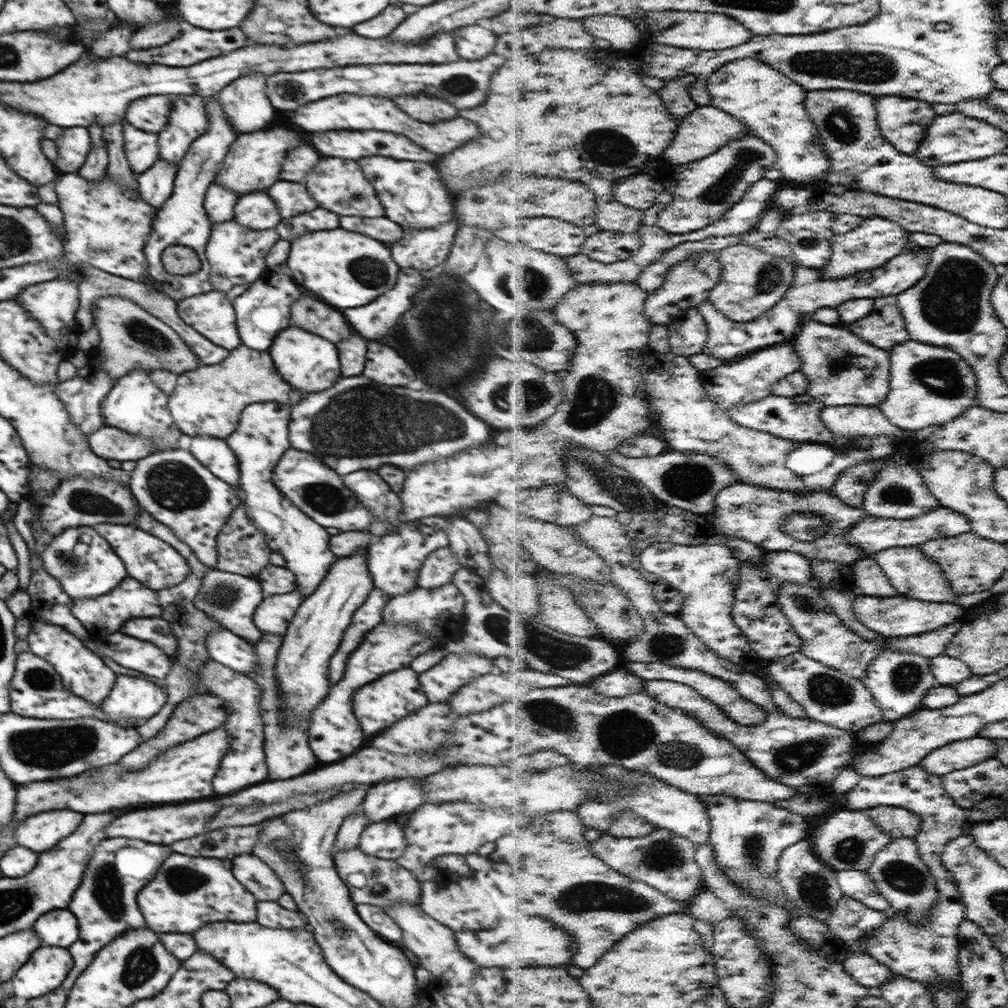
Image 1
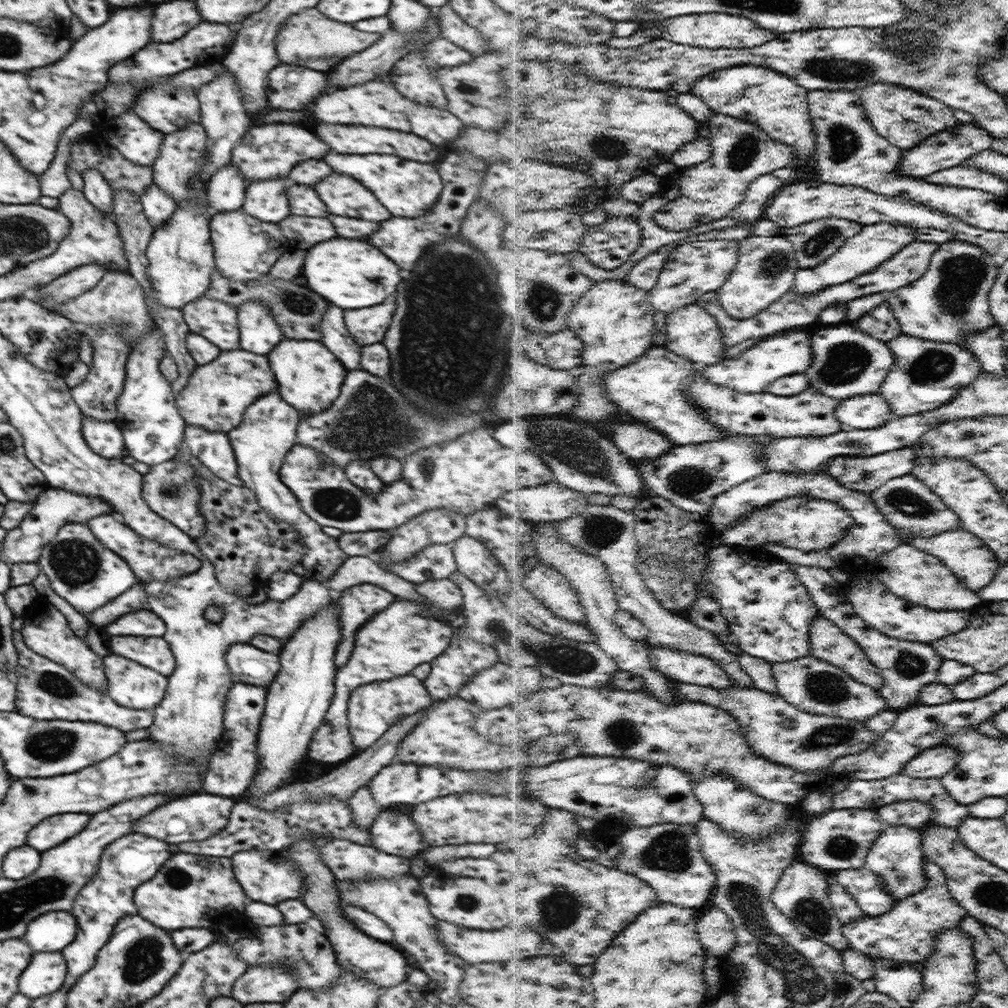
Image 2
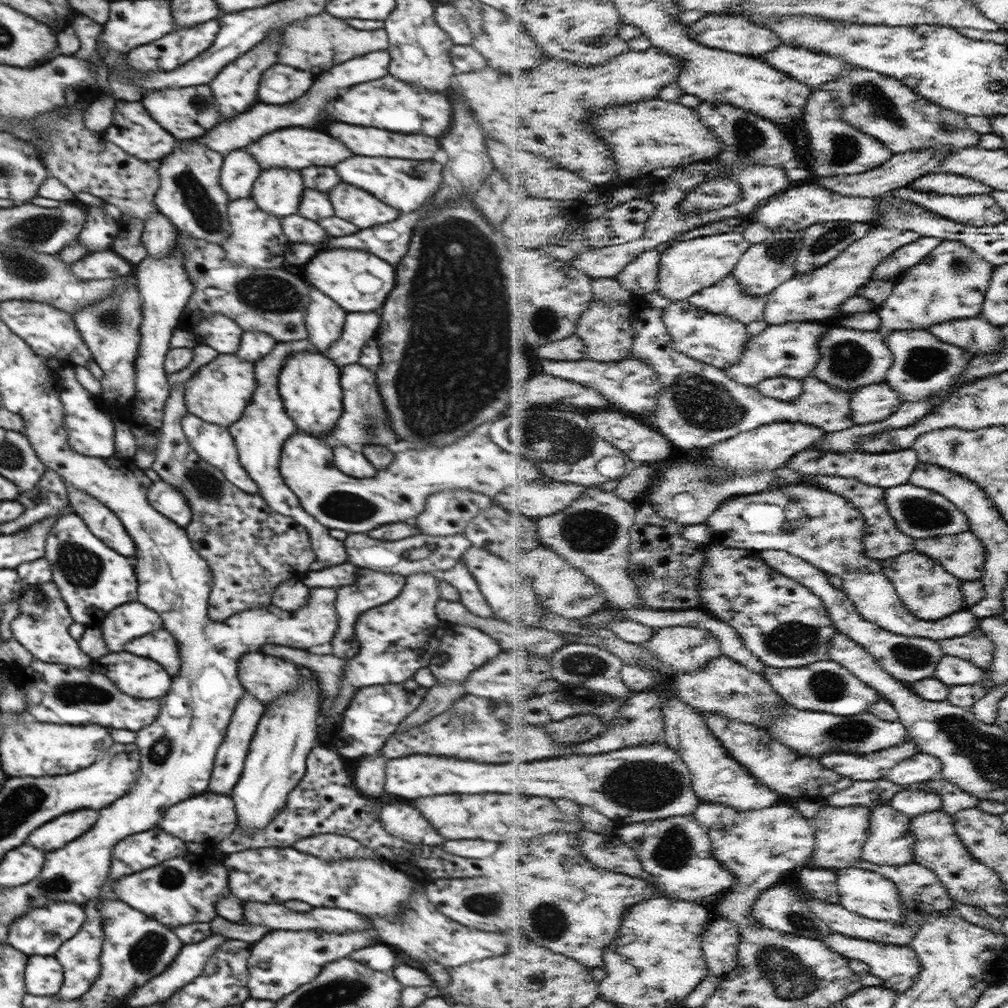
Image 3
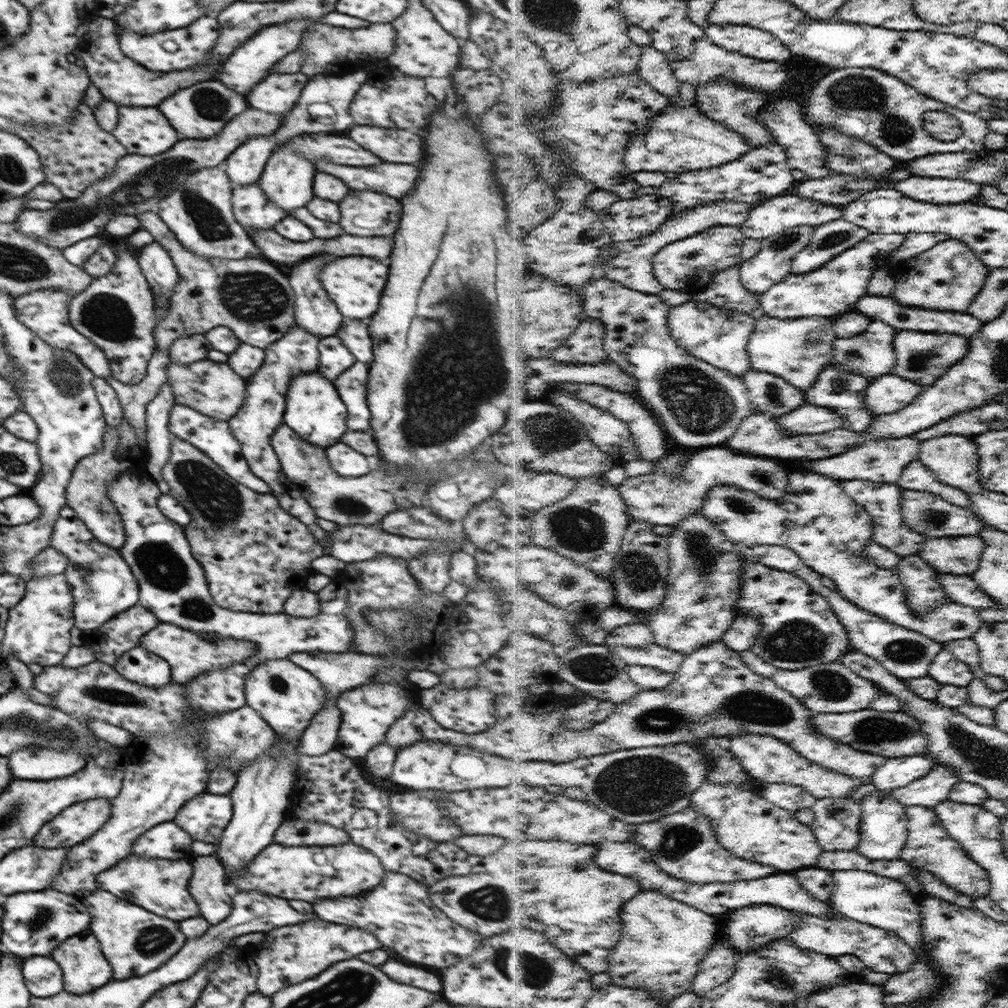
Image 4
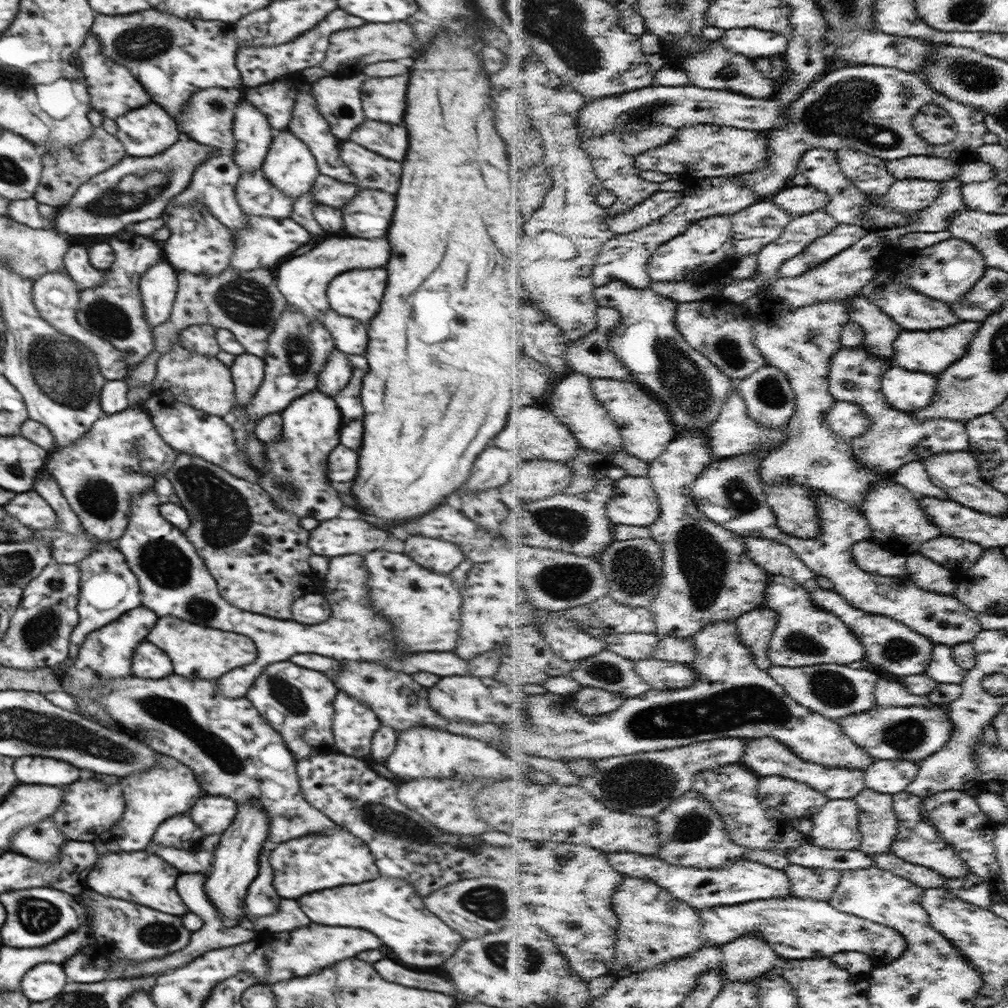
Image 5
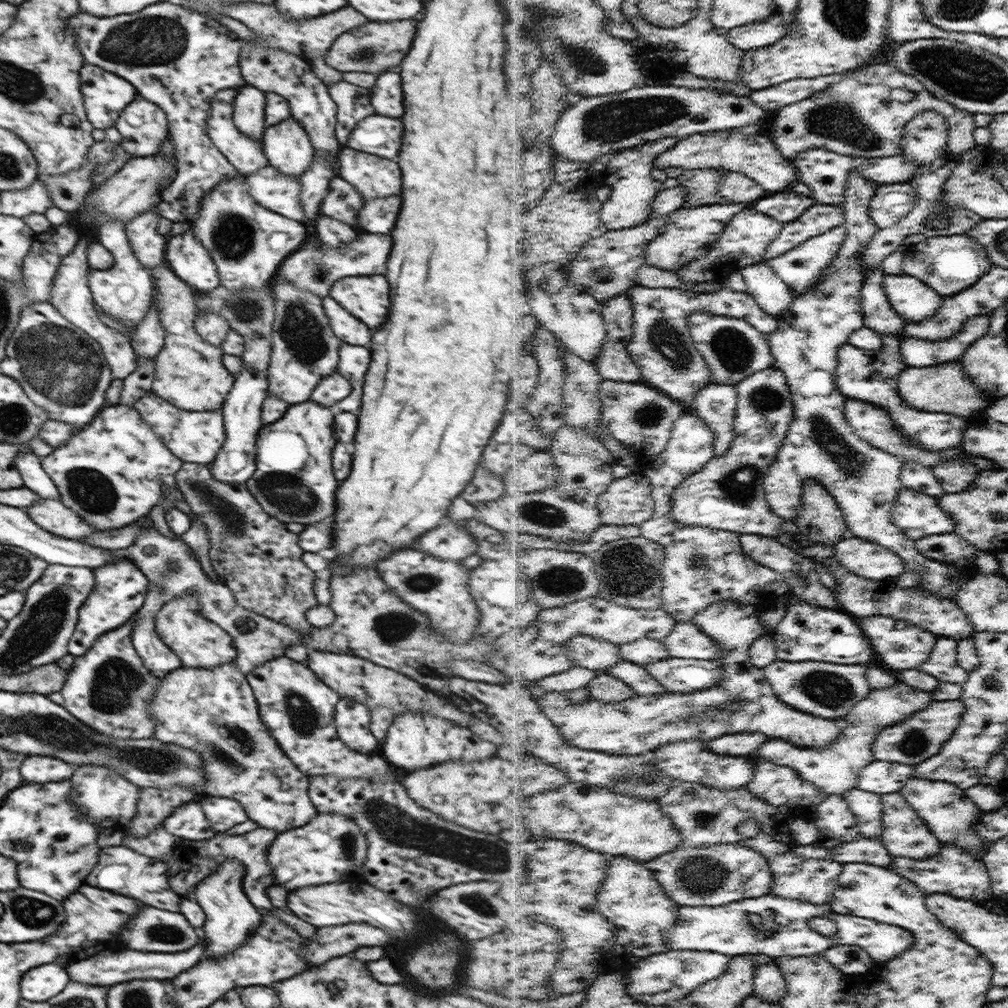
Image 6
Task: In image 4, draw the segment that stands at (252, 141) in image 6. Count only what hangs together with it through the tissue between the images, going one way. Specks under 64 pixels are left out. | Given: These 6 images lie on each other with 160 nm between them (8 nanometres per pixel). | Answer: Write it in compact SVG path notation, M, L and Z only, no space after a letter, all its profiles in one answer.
M212 79L176 91L168 98L162 99L157 109L168 119L168 123L181 138L209 139L218 134L232 118L236 118L249 107L242 94L226 88L219 80Z

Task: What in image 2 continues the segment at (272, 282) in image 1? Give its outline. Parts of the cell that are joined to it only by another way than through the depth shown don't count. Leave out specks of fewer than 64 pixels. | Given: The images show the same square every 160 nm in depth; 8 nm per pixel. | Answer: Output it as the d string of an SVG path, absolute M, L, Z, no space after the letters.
M260 300L243 302L237 308L240 349L267 355L283 337L280 325Z

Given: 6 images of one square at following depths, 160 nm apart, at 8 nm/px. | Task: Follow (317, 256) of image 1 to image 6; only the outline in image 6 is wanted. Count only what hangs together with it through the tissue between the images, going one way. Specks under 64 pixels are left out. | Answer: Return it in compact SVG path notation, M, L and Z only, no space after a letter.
M385 275L349 276L333 282L329 295L372 331L386 320L390 285Z

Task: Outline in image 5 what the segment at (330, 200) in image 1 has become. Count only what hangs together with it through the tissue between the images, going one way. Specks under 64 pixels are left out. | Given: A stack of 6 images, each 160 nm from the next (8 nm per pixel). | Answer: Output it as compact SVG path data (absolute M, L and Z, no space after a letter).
M374 187L360 188L358 194L342 208L344 230L356 238L383 238L389 233L395 207L395 193L388 193Z

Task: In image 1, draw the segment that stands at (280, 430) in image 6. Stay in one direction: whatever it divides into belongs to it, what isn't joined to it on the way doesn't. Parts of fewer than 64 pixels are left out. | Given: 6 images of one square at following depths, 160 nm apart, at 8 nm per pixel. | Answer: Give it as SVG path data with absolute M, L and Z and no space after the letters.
M288 325L275 334L268 351L274 361L275 370L282 375L282 378L285 378L286 382L302 391L303 394L308 394L326 390L343 378L338 349L334 344L321 336L310 334L302 327Z

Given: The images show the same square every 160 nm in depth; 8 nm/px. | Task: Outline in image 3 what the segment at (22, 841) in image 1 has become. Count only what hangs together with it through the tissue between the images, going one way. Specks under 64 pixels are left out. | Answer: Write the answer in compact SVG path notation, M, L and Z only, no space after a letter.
M78 810L74 814L62 814L34 830L28 842L42 850L58 850L90 830L97 818L98 810Z

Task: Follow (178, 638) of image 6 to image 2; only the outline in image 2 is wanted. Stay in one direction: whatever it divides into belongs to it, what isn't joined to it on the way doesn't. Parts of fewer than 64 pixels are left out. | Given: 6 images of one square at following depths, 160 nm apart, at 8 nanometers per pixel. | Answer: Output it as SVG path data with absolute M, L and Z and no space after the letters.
M110 636L111 651L162 674L170 676L175 669L175 658L164 637L132 638Z

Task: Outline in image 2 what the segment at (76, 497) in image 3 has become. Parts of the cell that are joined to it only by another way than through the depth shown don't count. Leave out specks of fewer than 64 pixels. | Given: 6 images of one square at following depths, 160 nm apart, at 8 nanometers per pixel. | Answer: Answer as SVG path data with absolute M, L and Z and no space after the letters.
M103 514L102 516L90 518L87 526L94 534L94 537L107 549L113 550L128 563L139 582L144 580L162 582L174 580L179 576L186 576L191 572L196 572L201 565L201 562L194 555L159 545L159 542L138 536L128 526L125 526L115 514Z

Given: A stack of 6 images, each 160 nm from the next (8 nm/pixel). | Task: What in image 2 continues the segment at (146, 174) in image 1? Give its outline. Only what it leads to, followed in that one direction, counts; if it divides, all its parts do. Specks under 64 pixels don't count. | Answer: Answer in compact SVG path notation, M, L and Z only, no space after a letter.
M152 183L140 199L143 211L154 230L169 221L171 214L177 209L175 200L156 183Z

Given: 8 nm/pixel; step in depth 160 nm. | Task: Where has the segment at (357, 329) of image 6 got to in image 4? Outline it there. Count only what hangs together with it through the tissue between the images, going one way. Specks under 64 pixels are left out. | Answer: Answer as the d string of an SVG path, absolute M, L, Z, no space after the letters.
M343 318L337 337L341 338L343 345L356 357L357 361L370 363L373 361L373 342L367 329L368 322Z

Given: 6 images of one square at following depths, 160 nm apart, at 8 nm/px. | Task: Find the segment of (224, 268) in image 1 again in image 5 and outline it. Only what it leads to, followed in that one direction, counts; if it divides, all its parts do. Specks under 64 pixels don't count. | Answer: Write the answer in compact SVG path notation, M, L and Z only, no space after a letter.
M261 169L241 174L235 188L235 199L244 214L268 216L270 218L288 218L291 216L293 200L280 192L264 175Z

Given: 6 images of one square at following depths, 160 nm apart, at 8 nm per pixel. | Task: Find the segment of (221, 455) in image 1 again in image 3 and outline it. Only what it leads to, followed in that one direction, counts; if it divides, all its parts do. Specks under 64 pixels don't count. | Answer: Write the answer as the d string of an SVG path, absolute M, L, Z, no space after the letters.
M188 412L182 417L181 427L190 446L202 461L222 471L224 477L240 490L258 494L258 485L248 477L240 464L228 427L210 424Z

